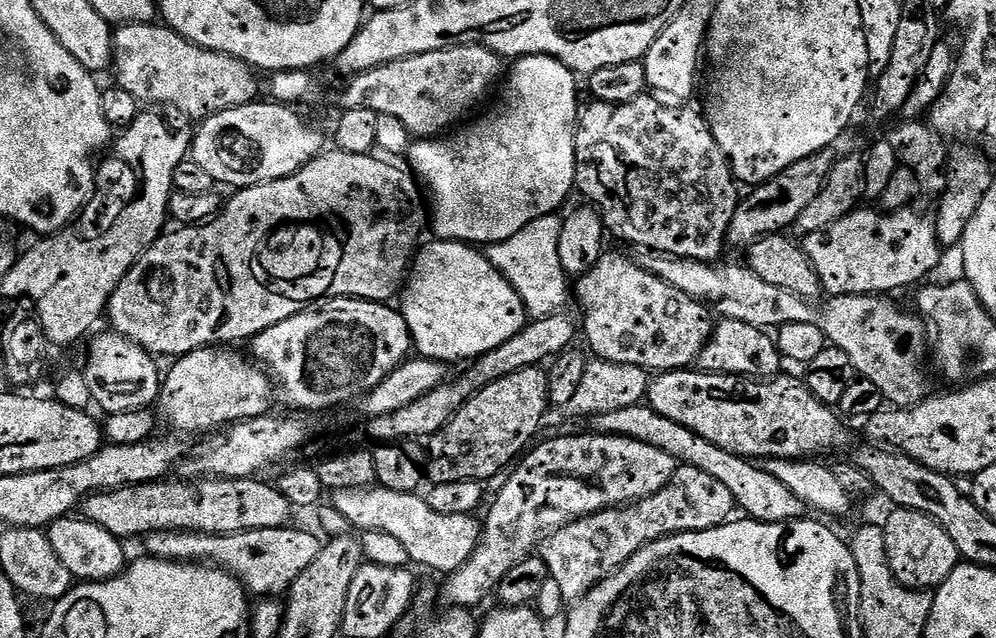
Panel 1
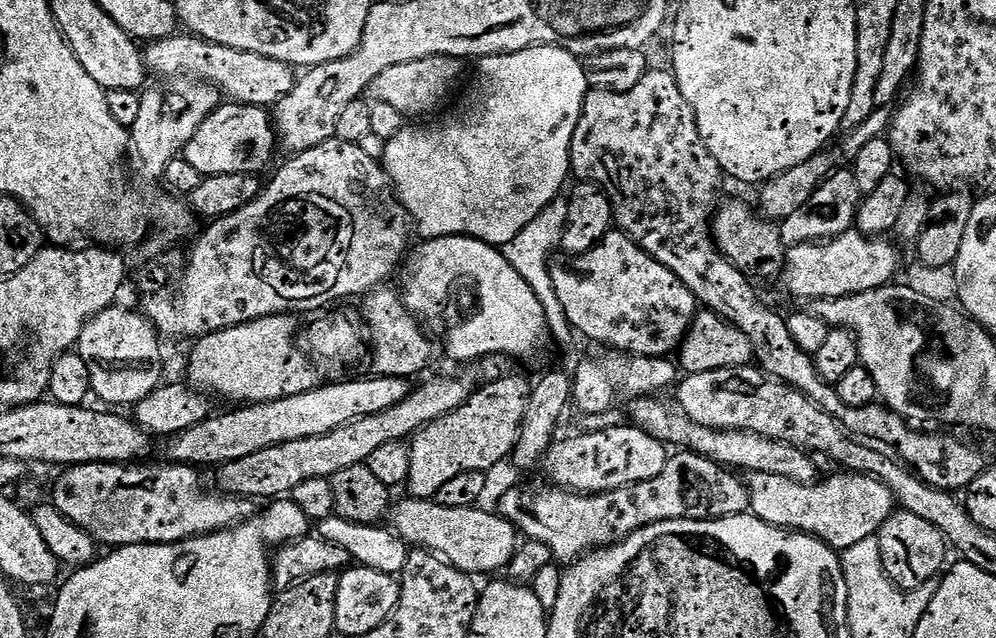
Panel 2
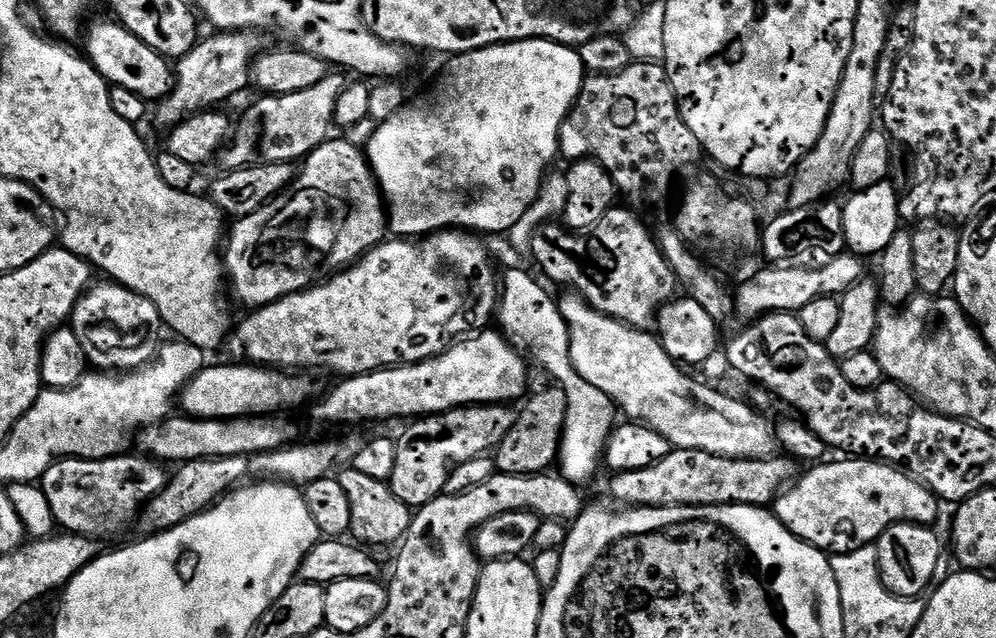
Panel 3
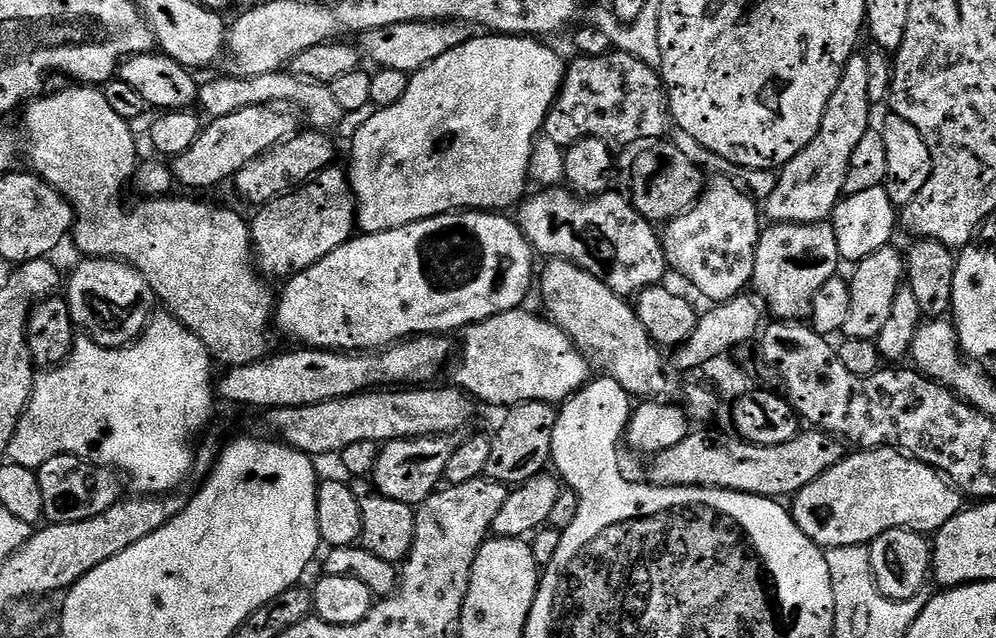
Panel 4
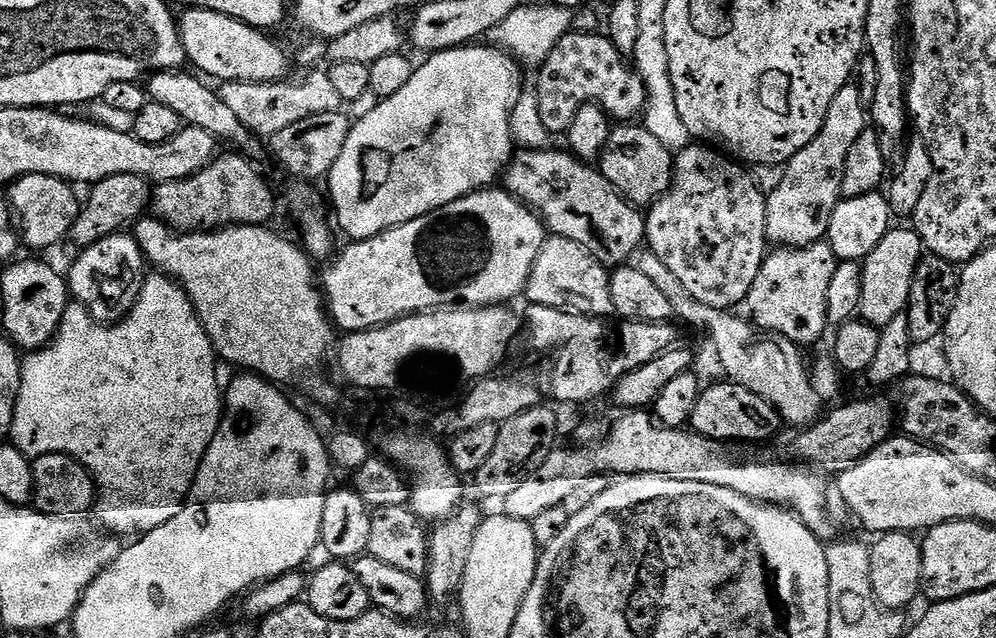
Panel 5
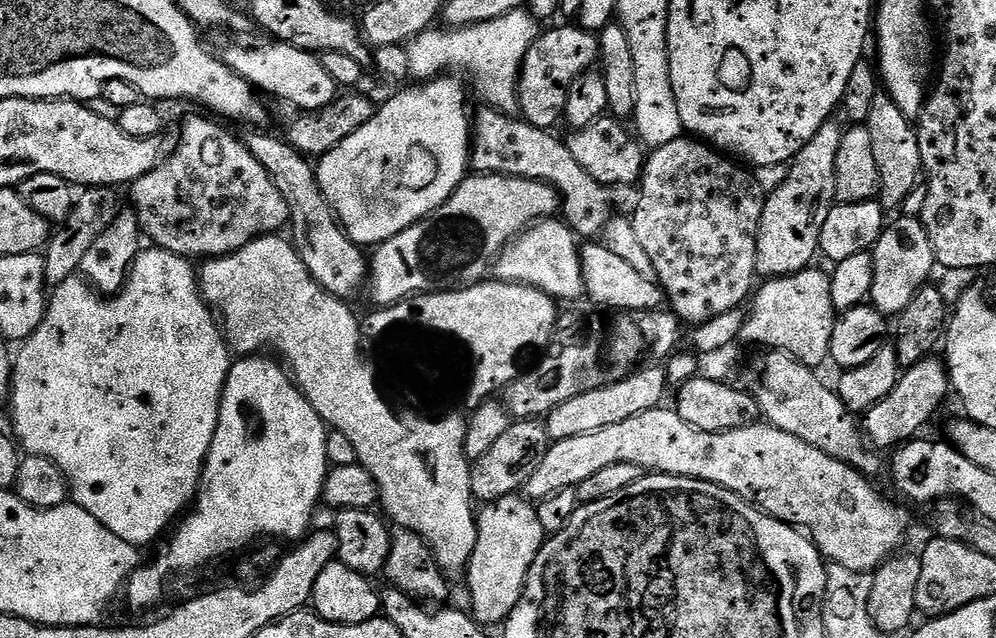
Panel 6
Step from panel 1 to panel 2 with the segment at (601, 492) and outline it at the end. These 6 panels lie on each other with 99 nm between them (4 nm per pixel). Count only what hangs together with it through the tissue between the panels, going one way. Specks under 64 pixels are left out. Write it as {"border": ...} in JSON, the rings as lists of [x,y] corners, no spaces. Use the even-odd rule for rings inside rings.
{"border":[[[627,427],[604,428],[601,432],[588,432],[569,440],[557,439],[542,461],[542,469],[552,479],[549,481],[574,492],[591,494],[609,492],[662,474],[670,455],[669,449],[644,429]]]}

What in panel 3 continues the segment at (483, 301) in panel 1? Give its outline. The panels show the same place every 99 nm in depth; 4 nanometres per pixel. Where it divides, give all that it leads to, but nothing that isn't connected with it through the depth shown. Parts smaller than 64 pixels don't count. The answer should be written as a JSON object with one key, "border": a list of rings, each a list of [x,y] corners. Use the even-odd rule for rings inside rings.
{"border":[[[510,270],[505,278],[502,278],[501,296],[498,302],[498,320],[502,324],[501,329],[509,339],[517,345],[522,344],[532,354],[533,358],[546,370],[548,370],[555,383],[561,387],[568,399],[568,413],[564,423],[564,436],[560,440],[560,454],[558,457],[558,468],[565,480],[572,481],[573,484],[583,485],[583,480],[587,476],[592,476],[596,472],[596,467],[602,464],[604,449],[610,435],[610,428],[606,425],[612,420],[614,405],[609,396],[602,394],[598,386],[590,386],[581,375],[578,375],[573,368],[572,359],[569,357],[569,328],[561,316],[557,299],[538,282],[536,282],[524,270]]]}

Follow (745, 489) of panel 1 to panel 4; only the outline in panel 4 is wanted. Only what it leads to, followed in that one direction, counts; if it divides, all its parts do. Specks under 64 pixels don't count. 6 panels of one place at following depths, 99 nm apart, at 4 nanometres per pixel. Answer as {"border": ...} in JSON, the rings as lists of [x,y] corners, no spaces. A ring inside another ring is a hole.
{"border":[[[890,447],[856,450],[810,486],[797,492],[790,504],[792,521],[822,550],[868,546],[886,530],[909,528],[935,534],[962,511],[966,500],[935,468]],[[793,503],[793,504],[792,504]],[[929,532],[929,533],[928,533]]]}

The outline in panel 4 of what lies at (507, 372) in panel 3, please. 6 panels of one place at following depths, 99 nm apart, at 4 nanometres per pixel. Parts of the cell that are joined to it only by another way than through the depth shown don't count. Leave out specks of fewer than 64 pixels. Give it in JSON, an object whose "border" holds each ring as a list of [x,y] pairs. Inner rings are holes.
{"border":[[[521,306],[509,312],[486,318],[477,324],[469,324],[467,328],[463,329],[464,349],[460,352],[460,365],[456,368],[456,381],[454,381],[456,388],[468,393],[479,403],[481,400],[484,404],[515,406],[531,400],[541,400],[543,404],[556,406],[569,400],[589,383],[589,357],[585,356],[576,347],[575,342],[559,326],[552,323],[551,319],[545,318],[543,315],[541,315],[542,317],[535,316],[526,309],[527,307]]]}

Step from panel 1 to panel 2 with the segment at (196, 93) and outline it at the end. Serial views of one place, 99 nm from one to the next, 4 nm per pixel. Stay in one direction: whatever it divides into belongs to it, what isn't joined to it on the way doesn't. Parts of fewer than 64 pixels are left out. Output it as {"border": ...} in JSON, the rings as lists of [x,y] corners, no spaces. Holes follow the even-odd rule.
{"border":[[[177,34],[167,36],[161,40],[153,40],[143,49],[144,63],[149,73],[156,72],[160,78],[191,78],[203,80],[205,84],[213,84],[229,101],[237,104],[249,104],[255,108],[271,109],[286,94],[290,94],[294,83],[293,65],[280,62],[278,58],[268,58],[266,54],[250,54],[250,50],[234,50],[230,46],[215,44],[209,40],[203,40],[201,36],[191,34]]]}

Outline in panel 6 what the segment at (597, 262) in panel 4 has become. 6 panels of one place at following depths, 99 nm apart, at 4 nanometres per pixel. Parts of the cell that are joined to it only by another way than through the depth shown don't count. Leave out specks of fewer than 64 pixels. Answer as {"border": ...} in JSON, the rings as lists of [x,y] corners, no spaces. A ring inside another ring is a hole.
{"border":[[[491,106],[481,107],[481,112],[474,116],[474,135],[470,140],[470,168],[473,173],[499,172],[502,176],[523,176],[529,180],[545,180],[560,193],[562,216],[569,228],[580,238],[596,238],[608,226],[614,215],[612,200],[608,197],[609,189],[600,184],[582,166],[578,164],[574,154],[570,154],[567,143],[560,140],[549,129],[529,124],[527,120],[516,114],[497,112]]]}

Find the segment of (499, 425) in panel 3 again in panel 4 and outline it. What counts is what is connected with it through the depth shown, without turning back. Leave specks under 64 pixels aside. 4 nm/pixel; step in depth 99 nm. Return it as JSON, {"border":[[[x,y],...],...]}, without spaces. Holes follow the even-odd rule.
{"border":[[[423,436],[413,440],[389,440],[383,445],[370,477],[371,487],[394,502],[419,506],[427,496],[441,487],[446,462],[450,462],[457,447],[452,436]]]}

